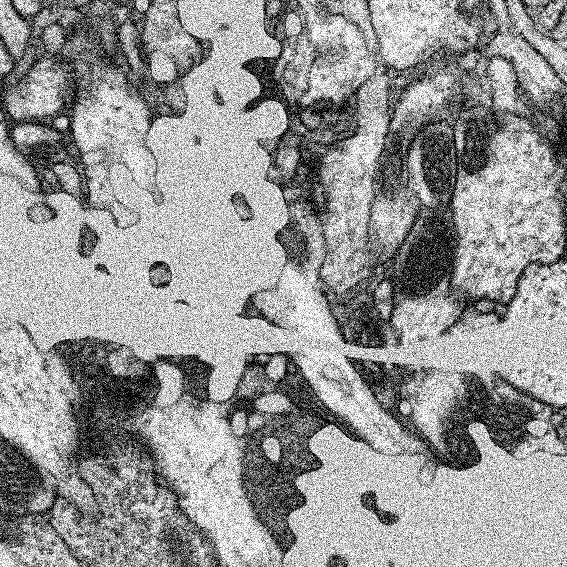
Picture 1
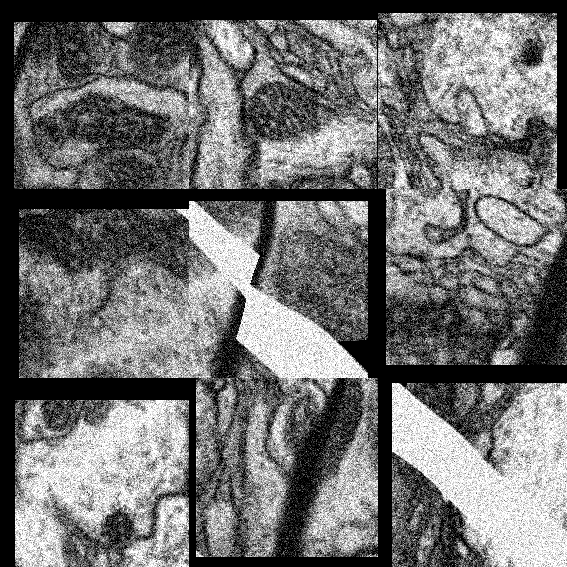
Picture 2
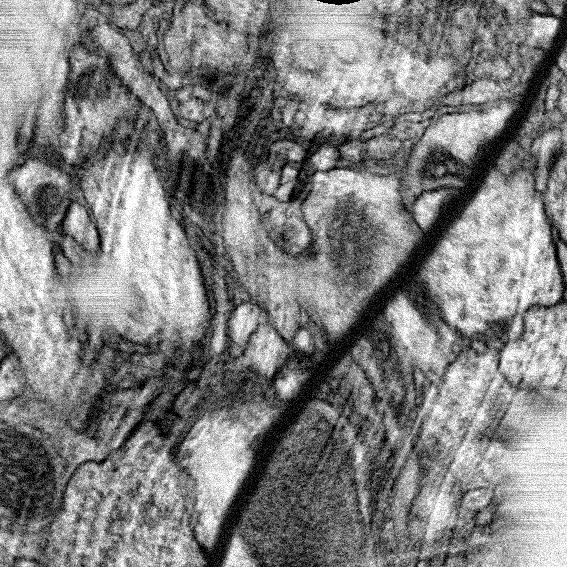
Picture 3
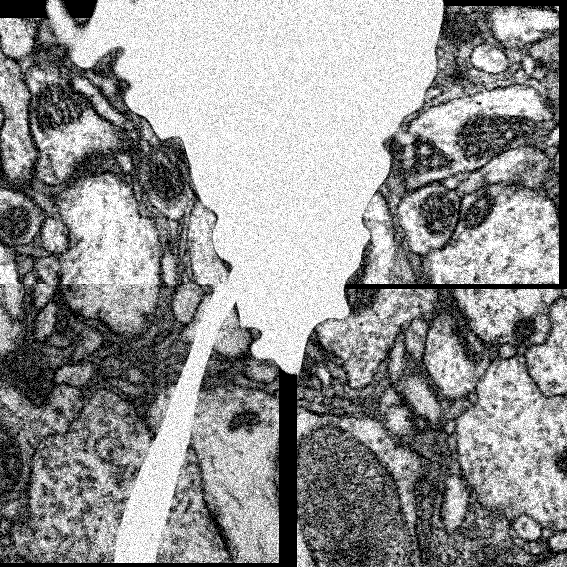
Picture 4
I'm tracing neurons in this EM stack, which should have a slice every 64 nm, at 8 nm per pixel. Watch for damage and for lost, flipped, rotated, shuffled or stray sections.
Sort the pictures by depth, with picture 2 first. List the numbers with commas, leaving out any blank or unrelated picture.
2, 4, 3, 1

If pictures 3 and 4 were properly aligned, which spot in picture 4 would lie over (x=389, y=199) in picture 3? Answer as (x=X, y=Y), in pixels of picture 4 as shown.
(x=376, y=207)

